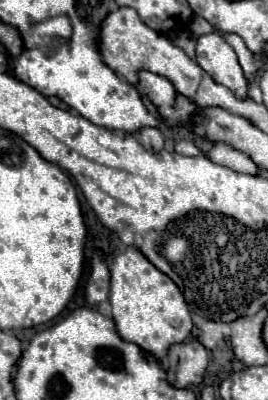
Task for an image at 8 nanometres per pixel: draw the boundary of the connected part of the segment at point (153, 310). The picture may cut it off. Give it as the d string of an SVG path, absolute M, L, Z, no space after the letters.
M125 247L113 253L109 301L119 335L139 345L153 357L165 357L171 343L181 343L191 335L193 323L179 287L161 273L137 247Z

